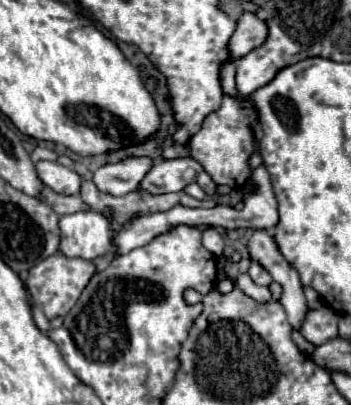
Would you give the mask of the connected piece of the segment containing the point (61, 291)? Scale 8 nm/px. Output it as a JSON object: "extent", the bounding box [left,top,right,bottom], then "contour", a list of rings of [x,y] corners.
{"extent":[27,252,95,320],"contour":[[[61,252],[45,258],[43,262],[39,262],[37,266],[33,266],[29,270],[27,276],[27,290],[29,296],[33,298],[35,304],[41,304],[45,316],[51,320],[55,316],[65,316],[71,306],[77,302],[79,294],[83,292],[83,288],[87,286],[87,282],[91,280],[91,276],[95,274],[95,264],[83,258],[67,258]]]}

